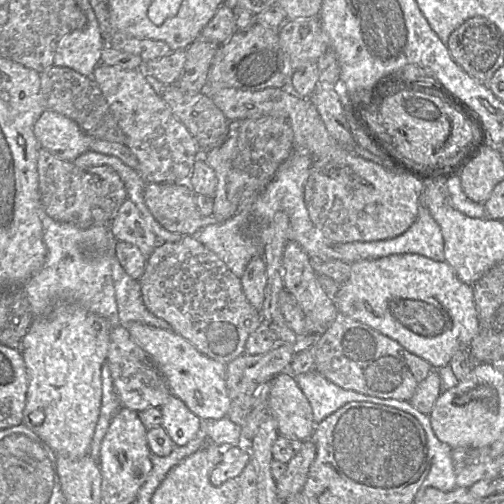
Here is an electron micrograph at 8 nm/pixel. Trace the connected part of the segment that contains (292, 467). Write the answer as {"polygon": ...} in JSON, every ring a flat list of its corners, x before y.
{"polygon":[[311,440,303,441,301,450,286,464,285,474,276,482,277,495,282,501,301,492,315,456,315,444]]}

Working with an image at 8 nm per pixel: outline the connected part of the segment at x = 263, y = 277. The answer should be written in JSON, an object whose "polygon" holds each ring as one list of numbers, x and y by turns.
{"polygon":[[255,256,249,261,240,278,247,300,258,311,261,309,265,299,265,288,267,285,267,273,265,269,263,256]]}

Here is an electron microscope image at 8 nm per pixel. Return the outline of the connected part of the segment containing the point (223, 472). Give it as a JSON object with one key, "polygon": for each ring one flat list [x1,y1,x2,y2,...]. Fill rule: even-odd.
{"polygon":[[244,446,227,447,221,461,211,471,209,479,212,485,220,486,228,479,236,479,250,462,250,452]]}

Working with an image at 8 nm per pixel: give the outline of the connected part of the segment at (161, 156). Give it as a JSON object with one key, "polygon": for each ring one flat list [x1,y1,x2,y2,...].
{"polygon":[[100,62,92,78,99,86,108,106,125,135,125,145,138,160,137,173,146,183,187,183,193,165,200,155,197,144,185,125,174,115,161,94,156,93,147,82,143,69,122,69]]}

